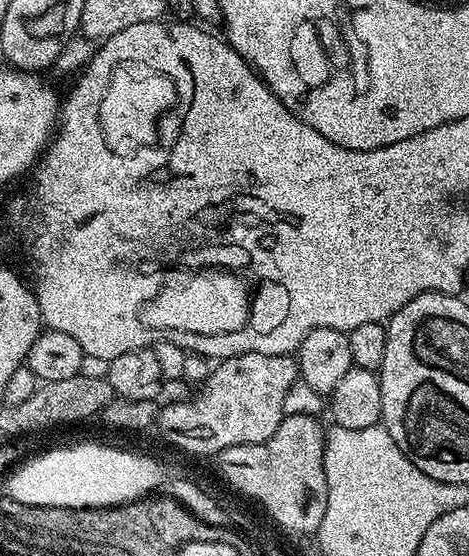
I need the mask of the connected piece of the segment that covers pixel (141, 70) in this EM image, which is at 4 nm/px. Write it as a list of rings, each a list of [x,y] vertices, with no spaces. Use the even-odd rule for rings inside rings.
[[[125,63],[109,77],[107,92],[100,103],[100,129],[104,142],[117,155],[132,156],[135,150],[156,144],[160,121],[176,104],[174,81],[143,63]]]

